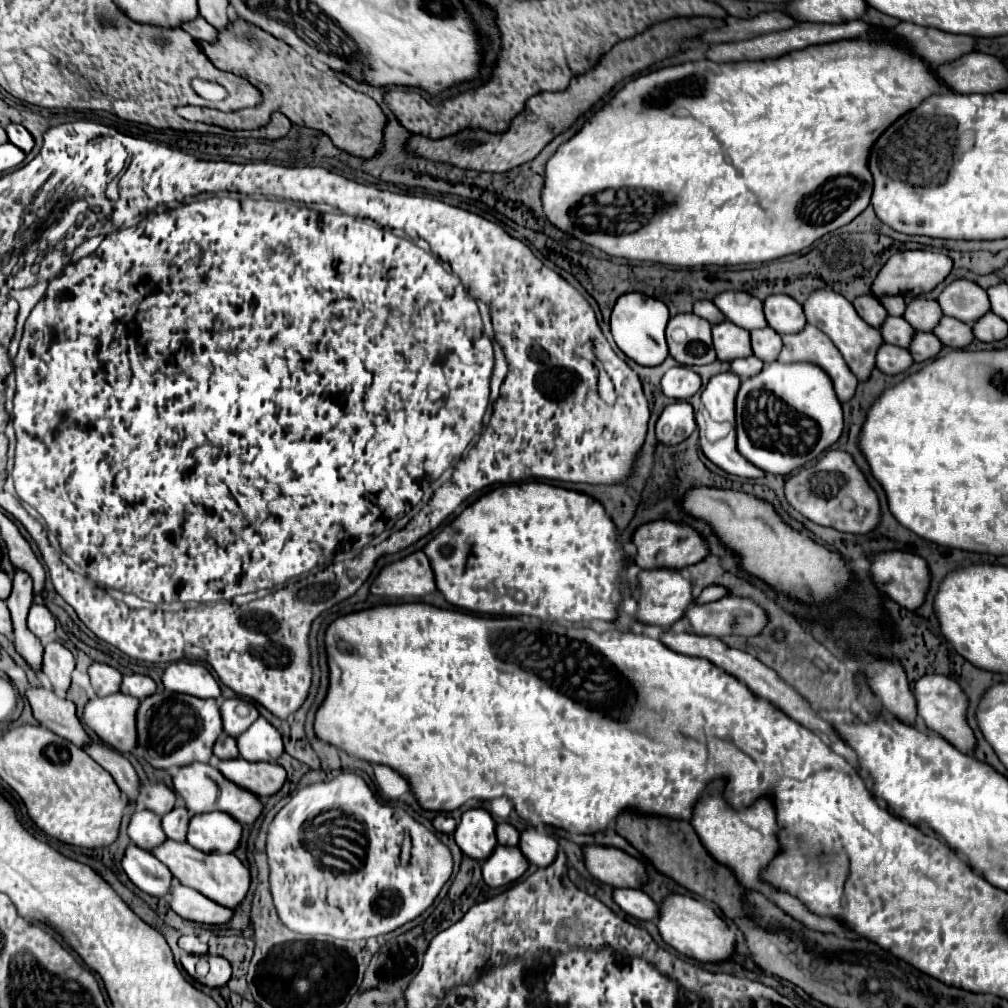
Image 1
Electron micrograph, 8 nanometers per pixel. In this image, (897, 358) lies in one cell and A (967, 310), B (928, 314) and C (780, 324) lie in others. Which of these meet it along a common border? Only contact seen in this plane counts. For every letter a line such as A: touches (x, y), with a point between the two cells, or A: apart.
A: apart
B: apart
C: apart

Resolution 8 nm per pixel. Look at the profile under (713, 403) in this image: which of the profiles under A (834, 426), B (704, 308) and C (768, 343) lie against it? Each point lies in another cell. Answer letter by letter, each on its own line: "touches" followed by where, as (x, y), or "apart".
A: touches (737, 390)
B: apart
C: apart

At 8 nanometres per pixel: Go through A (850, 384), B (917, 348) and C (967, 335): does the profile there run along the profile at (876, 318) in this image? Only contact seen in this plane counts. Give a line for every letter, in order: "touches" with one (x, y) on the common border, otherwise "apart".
A: apart
B: apart
C: apart

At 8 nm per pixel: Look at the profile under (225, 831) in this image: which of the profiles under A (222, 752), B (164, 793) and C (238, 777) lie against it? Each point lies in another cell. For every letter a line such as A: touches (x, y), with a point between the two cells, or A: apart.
A: apart
B: apart
C: apart

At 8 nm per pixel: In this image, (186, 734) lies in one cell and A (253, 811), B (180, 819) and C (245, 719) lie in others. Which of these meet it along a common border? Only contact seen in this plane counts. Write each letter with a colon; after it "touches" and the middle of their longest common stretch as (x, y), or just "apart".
A: touches (191, 763)
B: apart
C: touches (220, 716)

